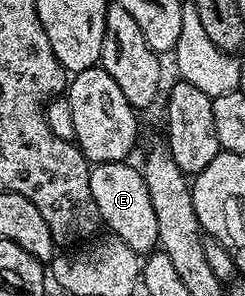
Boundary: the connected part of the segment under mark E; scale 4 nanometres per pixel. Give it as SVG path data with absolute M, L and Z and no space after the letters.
M118 162L116 164L99 164L96 165L89 173L89 181L91 182L91 198L95 198L95 206L101 215L101 223L112 235L122 239L135 253L148 254L158 247L157 239L159 238L159 226L155 223L155 210L151 207L151 194L147 194L147 182L145 181L142 169L140 167L132 168L132 163Z

